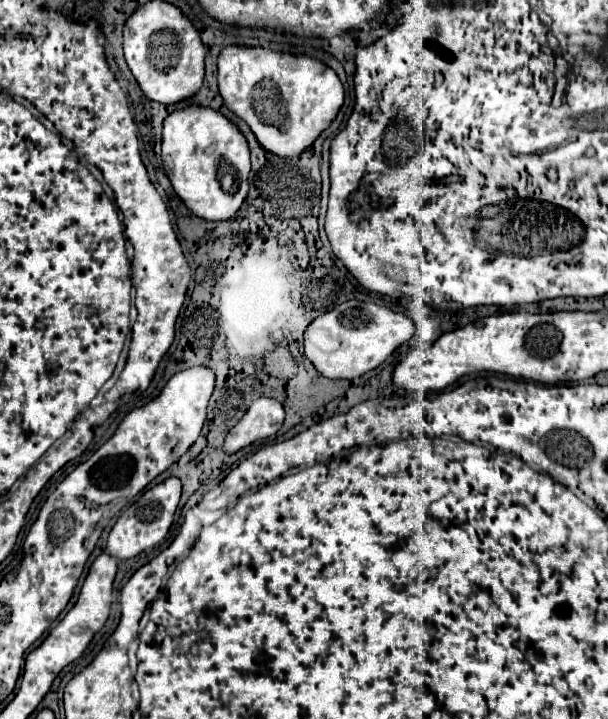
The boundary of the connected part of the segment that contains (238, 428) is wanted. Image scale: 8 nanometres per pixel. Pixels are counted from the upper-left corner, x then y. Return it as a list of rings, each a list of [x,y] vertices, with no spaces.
[[[260,396],[252,402],[244,418],[228,432],[224,450],[228,454],[238,452],[240,448],[274,436],[284,422],[284,406],[268,396]]]

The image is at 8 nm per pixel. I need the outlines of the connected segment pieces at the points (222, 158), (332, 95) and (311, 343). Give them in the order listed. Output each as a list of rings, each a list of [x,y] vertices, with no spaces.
[[[188,104],[166,116],[162,162],[174,192],[196,216],[206,220],[228,220],[248,196],[248,142],[230,118],[210,106]]]
[[[224,46],[218,56],[218,88],[226,106],[248,122],[262,148],[278,154],[280,158],[300,156],[300,152],[306,150],[322,130],[326,130],[344,102],[344,86],[340,78],[322,60],[306,54],[278,52],[266,46]]]
[[[348,300],[334,310],[318,316],[304,332],[306,358],[326,378],[358,378],[380,366],[398,346],[414,336],[412,318],[374,302]]]

